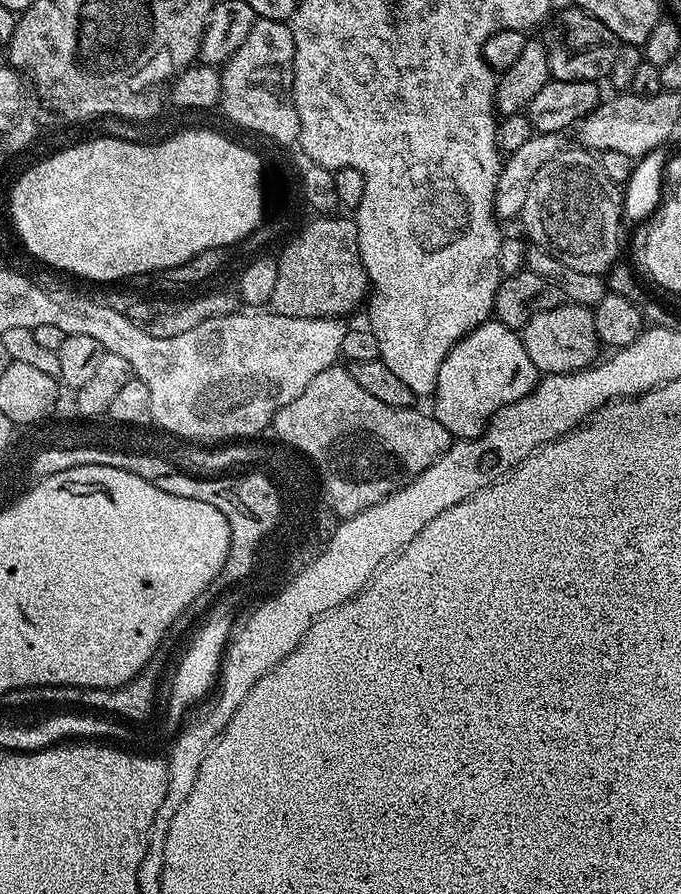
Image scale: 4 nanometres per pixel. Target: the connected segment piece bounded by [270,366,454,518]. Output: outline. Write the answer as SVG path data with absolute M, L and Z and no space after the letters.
M333 366L322 370L290 406L282 406L276 411L276 416L271 422L271 431L276 431L275 439L279 443L291 440L292 443L307 449L319 461L323 469L325 484L328 484L329 495L332 499L329 506L337 517L347 518L382 502L390 494L400 488L405 488L410 481L418 478L422 470L430 467L435 460L447 450L454 438L436 420L435 415L419 412L419 407L395 408L386 406L374 394L362 390L358 382L354 382L351 371L347 367Z

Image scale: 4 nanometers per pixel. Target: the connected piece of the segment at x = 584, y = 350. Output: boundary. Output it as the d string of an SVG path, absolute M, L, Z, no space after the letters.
M565 302L554 310L534 314L534 318L526 322L522 330L522 339L526 346L526 354L530 354L530 362L534 362L537 373L579 372L581 368L591 368L597 363L602 345L594 330L592 313L591 308Z

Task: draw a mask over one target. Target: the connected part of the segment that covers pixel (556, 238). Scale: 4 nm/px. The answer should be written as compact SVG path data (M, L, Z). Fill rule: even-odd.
M569 147L558 153L530 182L530 194L526 194L526 206L522 213L527 239L537 248L544 248L558 262L570 266L573 270L582 270L582 274L604 274L621 259L620 239L624 236L624 197L621 185L610 182L606 170L602 170L599 159L591 151L579 147Z

